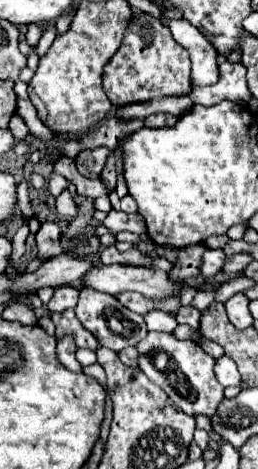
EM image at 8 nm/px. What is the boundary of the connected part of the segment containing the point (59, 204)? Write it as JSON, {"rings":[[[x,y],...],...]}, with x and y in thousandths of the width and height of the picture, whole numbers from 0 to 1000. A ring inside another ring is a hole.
{"rings":[[[260,403],[217,422],[213,446],[229,461],[217,461],[209,471],[236,469],[240,473],[252,473],[252,478],[279,471],[302,456],[302,441],[295,441],[295,435]]]}

